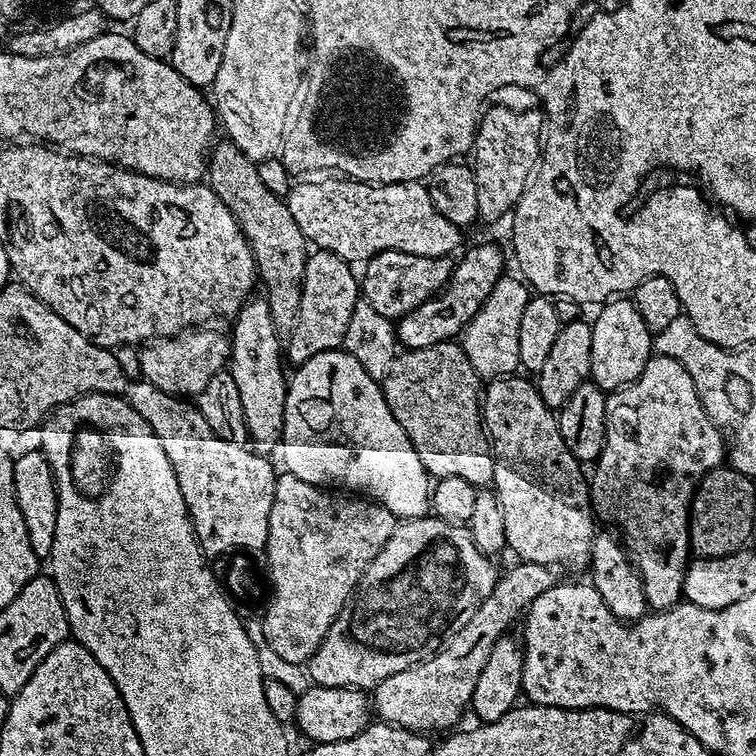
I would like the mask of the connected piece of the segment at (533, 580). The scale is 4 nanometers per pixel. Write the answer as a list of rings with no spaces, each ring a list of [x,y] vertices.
[[[526,562],[516,564],[497,577],[494,590],[478,606],[474,617],[435,655],[412,668],[390,675],[376,686],[372,694],[372,706],[383,723],[421,734],[432,734],[434,730],[444,732],[456,726],[454,724],[463,710],[465,712],[471,703],[475,683],[486,666],[494,642],[507,633],[507,627],[519,619],[521,612],[532,604],[534,598],[552,589],[558,582],[555,569],[549,565]]]

